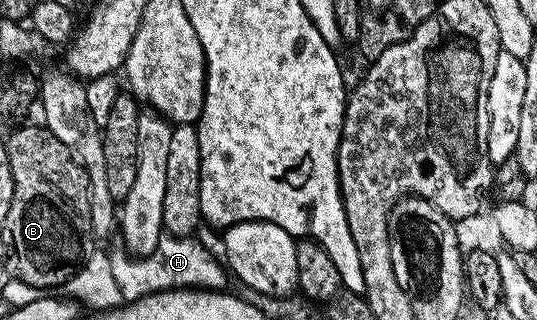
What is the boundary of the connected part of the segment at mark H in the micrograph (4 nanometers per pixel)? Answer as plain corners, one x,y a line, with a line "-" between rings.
164,233
152,254
141,257
131,257
122,249
113,250
110,253
112,272
124,299
131,303
153,292
167,290
225,290
230,279
223,262
220,259
218,261
197,239

